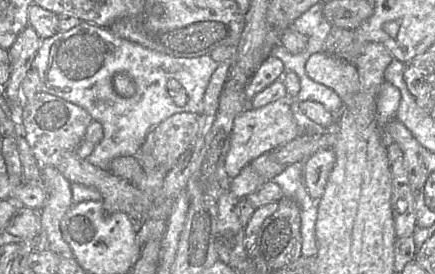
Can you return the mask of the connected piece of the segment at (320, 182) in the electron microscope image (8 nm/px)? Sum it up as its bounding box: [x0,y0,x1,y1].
[303,149,335,201]

